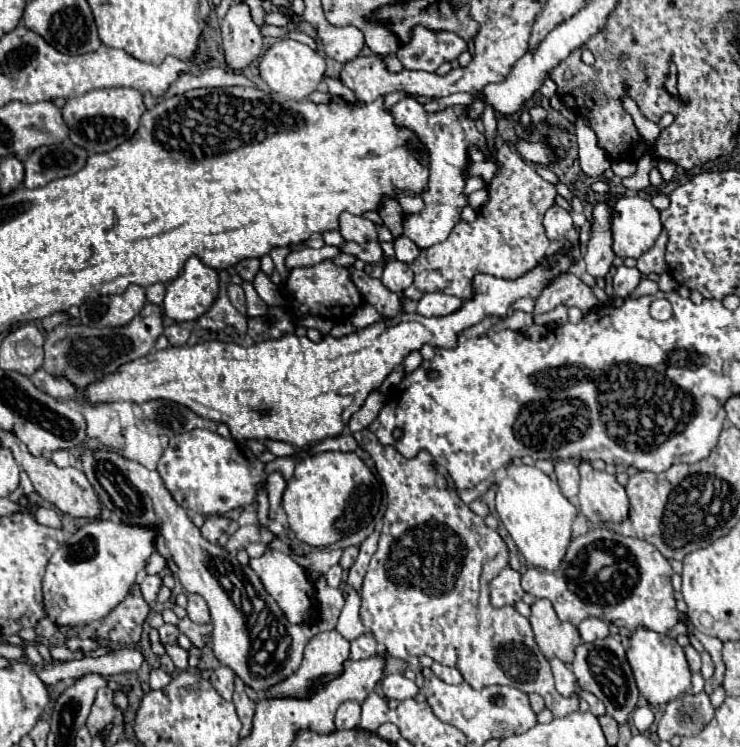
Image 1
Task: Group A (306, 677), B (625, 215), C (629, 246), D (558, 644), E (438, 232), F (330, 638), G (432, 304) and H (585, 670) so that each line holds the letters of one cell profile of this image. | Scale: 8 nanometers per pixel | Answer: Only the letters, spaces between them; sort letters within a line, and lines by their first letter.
A F
B C
D
E
G
H

